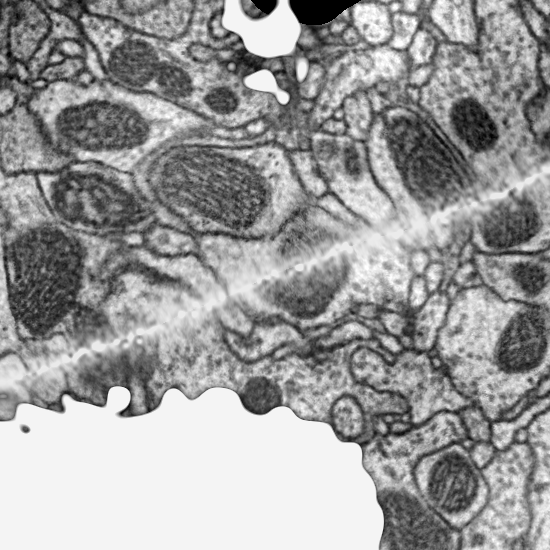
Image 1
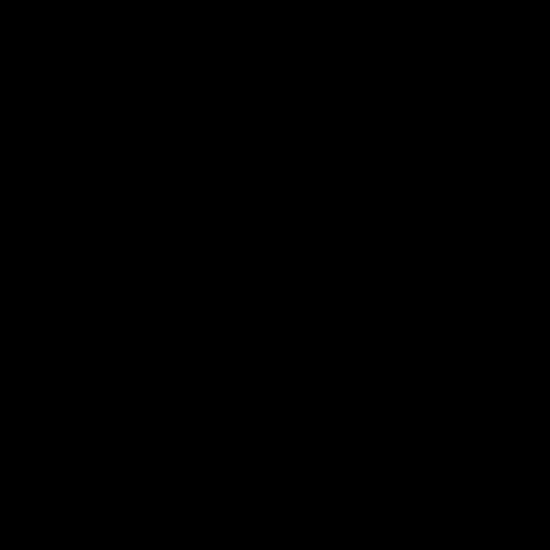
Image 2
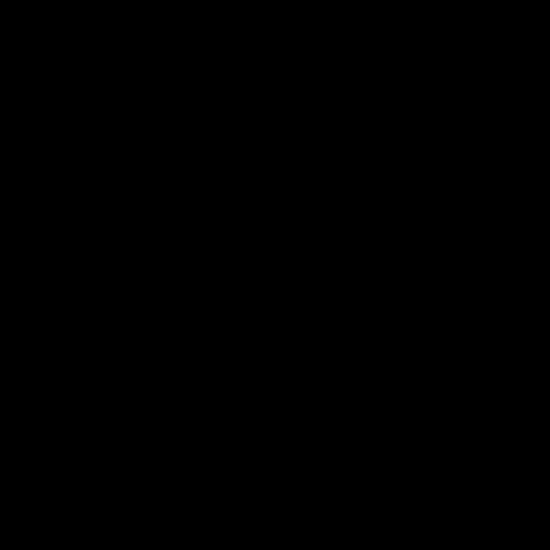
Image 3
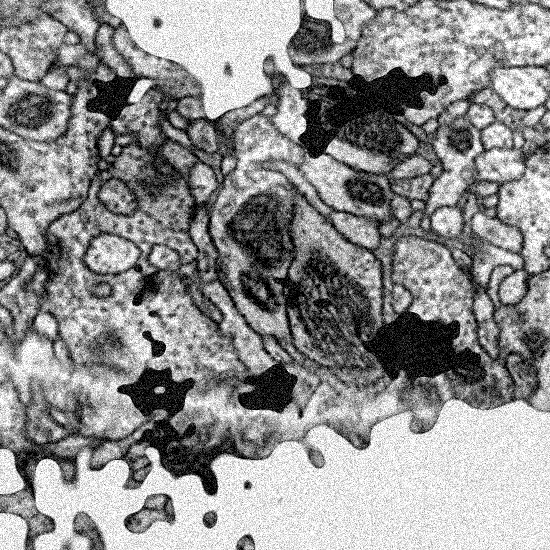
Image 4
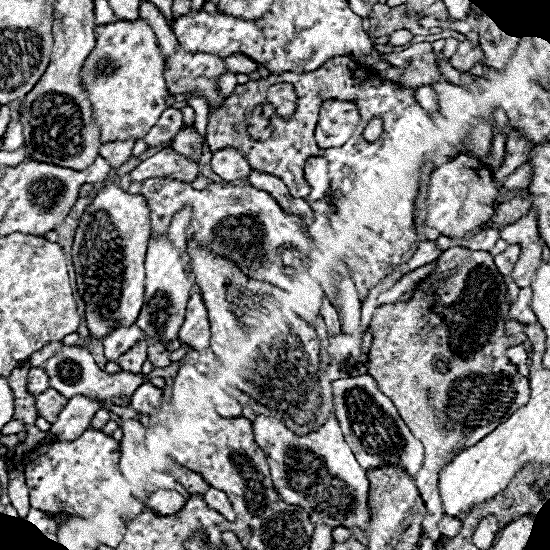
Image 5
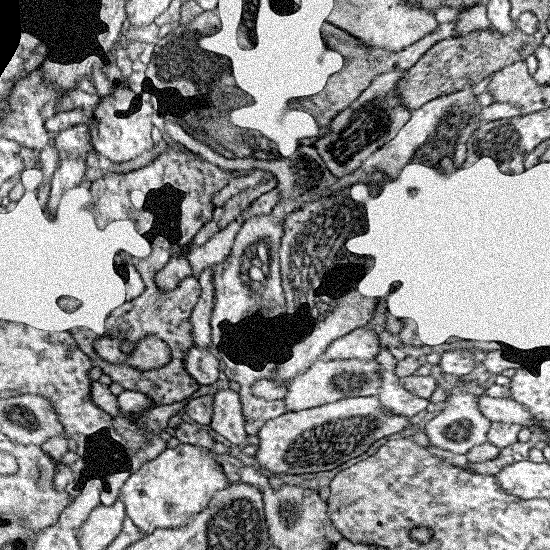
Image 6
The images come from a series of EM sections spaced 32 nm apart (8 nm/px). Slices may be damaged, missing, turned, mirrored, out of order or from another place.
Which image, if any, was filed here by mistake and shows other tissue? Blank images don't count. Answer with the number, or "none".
none

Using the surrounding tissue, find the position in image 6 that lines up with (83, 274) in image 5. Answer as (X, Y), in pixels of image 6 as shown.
(348, 451)

